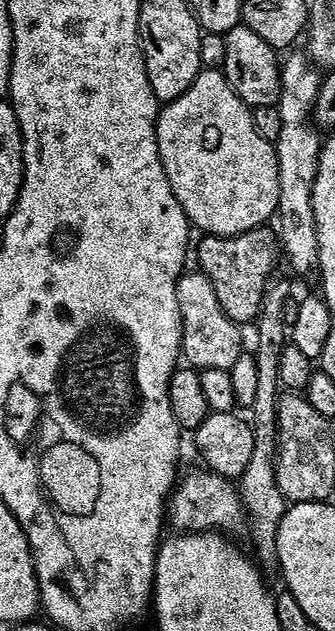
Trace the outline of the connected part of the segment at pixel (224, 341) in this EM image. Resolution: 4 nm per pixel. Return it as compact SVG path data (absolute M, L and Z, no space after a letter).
M199 269L189 270L176 280L178 289L178 309L182 317L182 337L180 350L187 366L200 371L216 369L230 371L242 352L240 346L241 328L218 305L218 297L214 293L214 285Z

